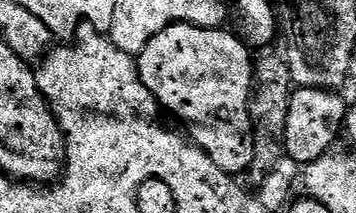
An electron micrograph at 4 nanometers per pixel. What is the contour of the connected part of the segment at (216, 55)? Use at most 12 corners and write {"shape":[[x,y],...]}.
{"shape":[[172,23],[141,81],[229,176],[253,163],[253,57],[227,29]]}

